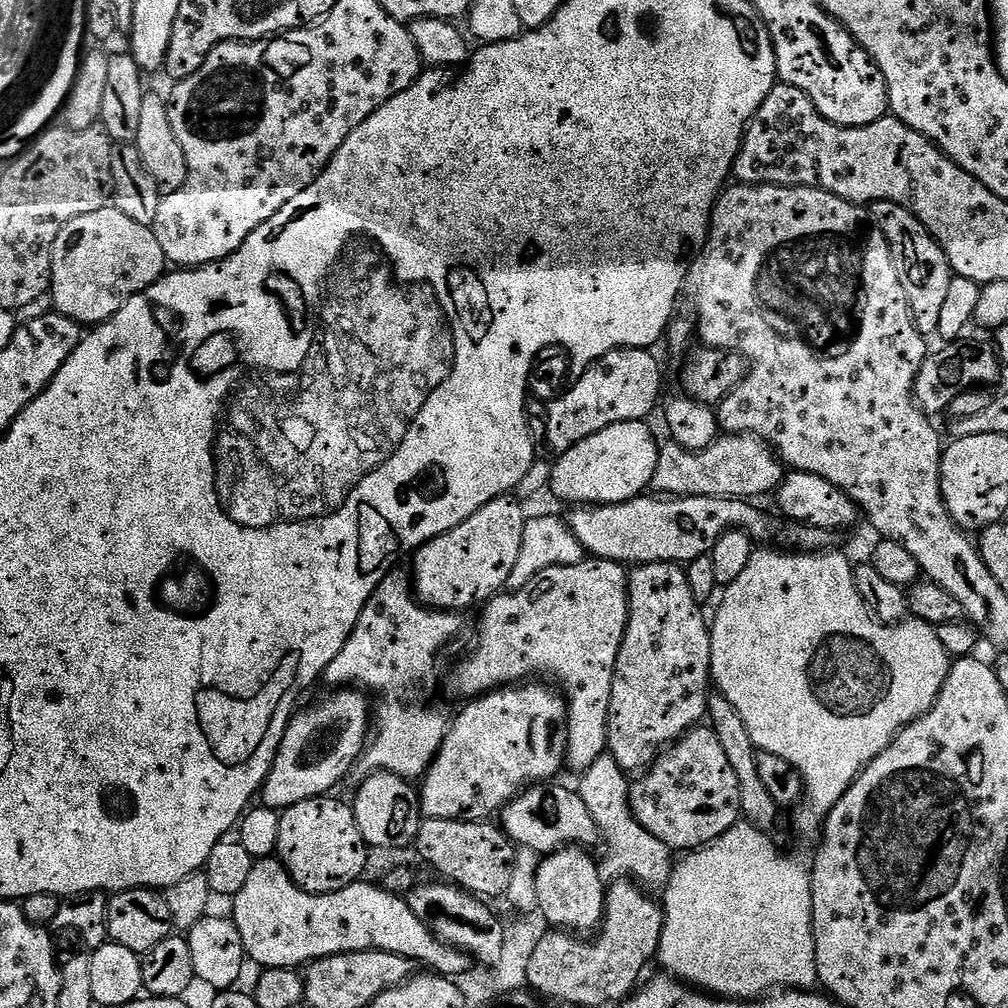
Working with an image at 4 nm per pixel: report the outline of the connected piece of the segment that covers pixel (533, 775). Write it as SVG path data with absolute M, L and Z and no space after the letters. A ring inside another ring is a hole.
M524 682L519 686L505 686L496 689L495 692L486 692L482 696L469 699L465 704L468 705L457 714L456 720L454 716L454 719L451 721L448 733L444 739L444 745L440 747L438 754L433 758L431 766L428 767L428 773L422 777L422 783L418 788L420 811L430 820L487 821L489 818L495 817L504 805L509 804L525 788L533 784L543 784L559 777L556 775L559 774L560 767L563 769L566 764L566 753L568 751L568 702L555 687L549 686L544 682Z

